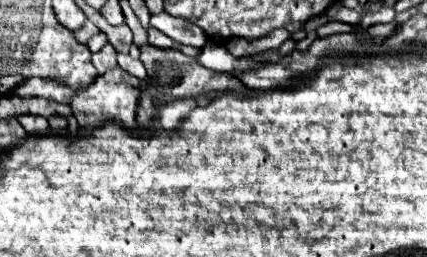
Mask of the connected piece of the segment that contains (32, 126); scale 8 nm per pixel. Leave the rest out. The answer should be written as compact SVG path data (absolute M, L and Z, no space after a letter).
M25 115L25 117L19 117L19 123L25 127L25 131L49 131L49 123L43 117Z

